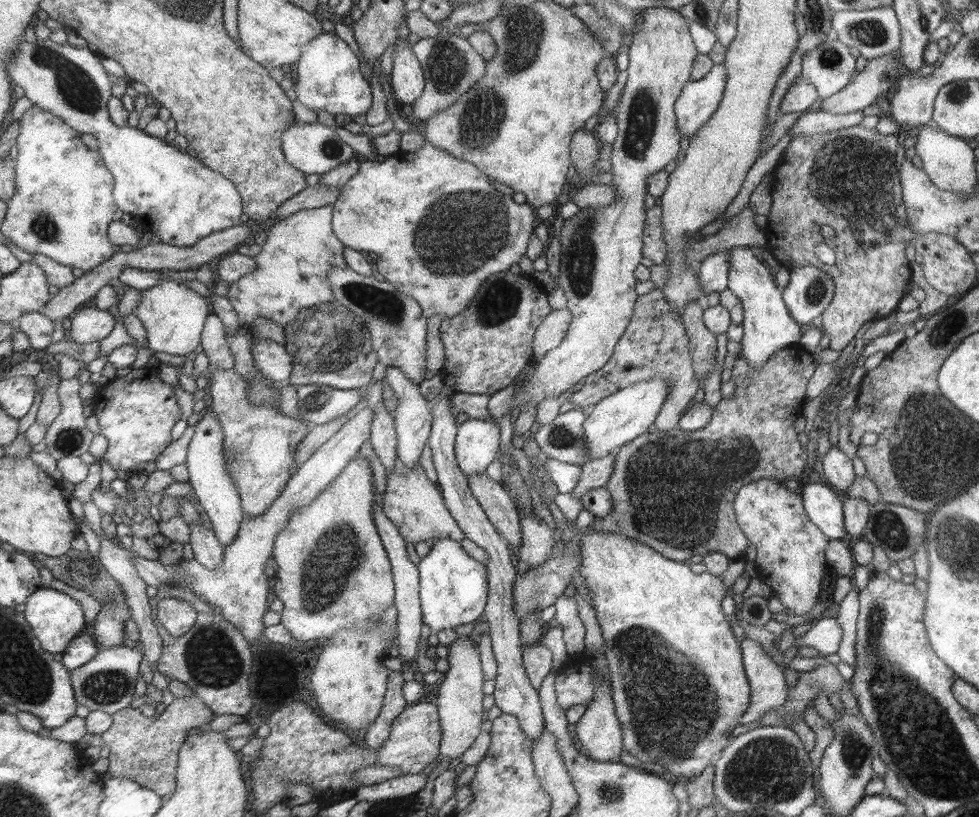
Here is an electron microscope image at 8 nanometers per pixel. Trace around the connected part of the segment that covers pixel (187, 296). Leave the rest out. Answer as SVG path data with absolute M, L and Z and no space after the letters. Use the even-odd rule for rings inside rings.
M154 271L157 281L153 288L142 291L138 308L133 312L146 329L147 347L155 352L166 352L174 356L192 355L192 350L200 346L200 334L207 324L208 300L180 282L176 277L162 279L162 271Z

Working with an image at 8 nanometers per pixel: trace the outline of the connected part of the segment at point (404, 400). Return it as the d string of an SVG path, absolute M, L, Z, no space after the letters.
M387 367L385 382L398 397L398 404L394 414L396 434L398 437L397 456L407 467L413 467L419 462L426 444L429 444L429 436L433 425L431 403L421 394L419 385L414 384L400 367Z

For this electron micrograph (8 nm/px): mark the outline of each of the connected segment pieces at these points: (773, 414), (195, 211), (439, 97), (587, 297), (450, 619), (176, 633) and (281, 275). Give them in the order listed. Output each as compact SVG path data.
M789 346L783 351L775 352L760 368L752 368L741 350L736 354L731 368L731 380L736 384L736 389L715 406L714 418L704 428L697 431L687 431L679 426L670 430L656 429L620 447L616 451L612 476L604 486L610 492L613 502L609 517L596 519L590 526L580 530L570 540L568 552L563 556L552 557L538 569L528 571L521 577L517 575L514 585L516 618L521 621L523 616L531 614L532 611L543 610L555 604L556 599L560 598L572 582L574 574L579 572L582 535L590 531L624 534L624 537L648 544L669 560L689 562L689 558L694 555L706 557L711 553L724 554L730 561L745 557L751 540L743 533L742 526L735 516L736 496L744 486L764 478L778 481L780 485L785 486L787 480L800 478L800 474L806 470L809 453L806 445L803 446L799 441L794 422L803 414L804 404L808 400L806 389L816 367L812 356L800 346Z
M22 40L20 52L10 60L8 69L12 70L15 85L25 90L27 97L38 106L56 116L63 117L82 134L95 134L102 144L102 156L108 168L115 173L115 197L125 213L133 214L153 235L161 238L162 243L178 246L192 246L206 239L213 232L235 227L243 213L243 199L236 184L219 172L214 172L203 162L194 160L193 154L177 149L137 127L120 127L112 120L109 109L114 97L112 76L102 64L102 56L88 48L77 48L72 44L57 44L54 40L26 42Z
M439 32L434 38L417 41L412 50L419 59L426 76L423 94L411 104L412 120L417 120L418 123L424 123L442 111L446 111L460 96L471 91L487 75L487 61L476 53L474 46L460 34Z
M646 8L637 12L640 18L640 32L636 32L627 51L629 53L628 82L622 92L622 98L617 110L617 137L612 144L612 186L617 188L618 198L608 206L586 207L572 218L565 221L559 243L561 252L557 258L560 262L559 287L564 292L568 302L567 309L572 313L572 322L563 338L562 344L551 350L542 360L534 363L535 371L529 380L524 381L520 395L509 400L509 413L515 406L524 403L533 405L548 397L558 397L582 378L599 371L614 354L615 346L627 330L631 316L634 314L636 302L635 270L642 260L644 205L646 205L647 180L651 174L664 169L672 160L678 158L680 140L678 140L678 120L675 104L683 89L687 87L694 64L698 56L695 42L692 42L691 22L682 13L672 8Z
M438 539L417 568L420 575L423 624L430 630L454 630L457 626L474 622L484 612L486 598L490 596L486 568L482 566L482 562L476 561L466 552L461 541Z
M177 598L162 599L157 604L154 616L172 638L186 635L198 619L193 606L188 601Z
M333 204L304 209L265 232L260 239L263 249L255 256L257 269L240 280L230 282L229 292L224 297L232 303L241 326L264 316L285 329L303 308L335 300L328 272L334 267L348 266L343 255L346 246L336 236L333 218Z

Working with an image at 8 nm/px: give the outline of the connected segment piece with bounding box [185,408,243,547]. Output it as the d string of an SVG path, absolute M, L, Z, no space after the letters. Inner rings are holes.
M212 408L201 416L199 423L195 425L195 431L188 447L187 466L192 485L192 490L200 502L202 512L212 524L212 531L216 538L224 547L228 546L234 539L243 522L242 518L242 498L236 488L235 480L231 477L231 472L225 463L223 442L225 434L221 427L217 414Z

